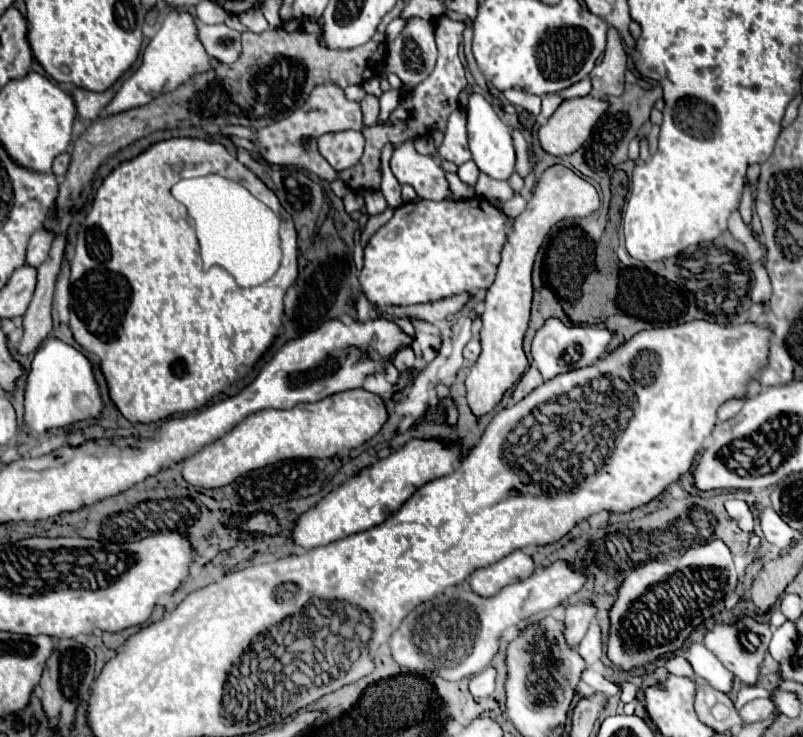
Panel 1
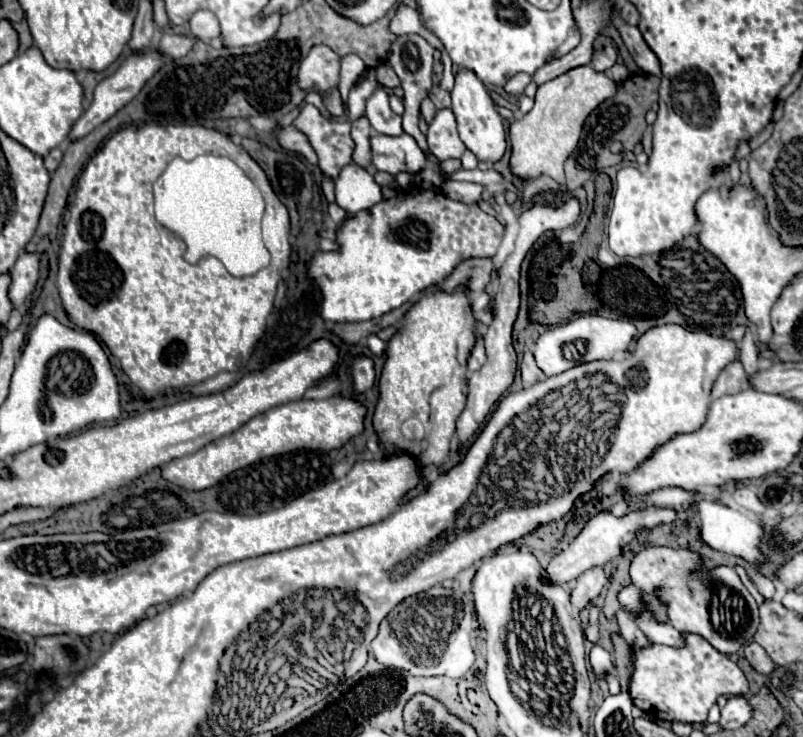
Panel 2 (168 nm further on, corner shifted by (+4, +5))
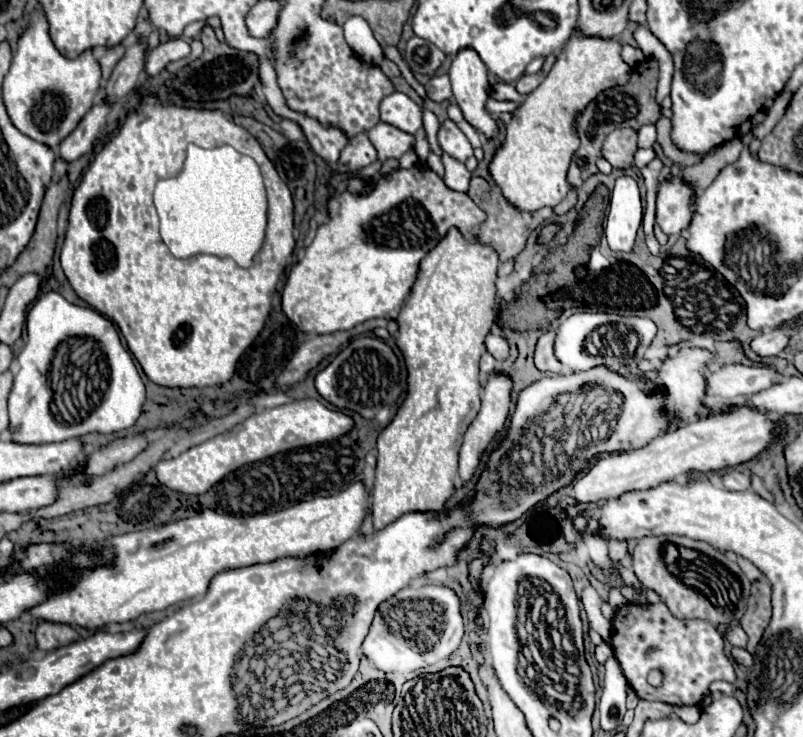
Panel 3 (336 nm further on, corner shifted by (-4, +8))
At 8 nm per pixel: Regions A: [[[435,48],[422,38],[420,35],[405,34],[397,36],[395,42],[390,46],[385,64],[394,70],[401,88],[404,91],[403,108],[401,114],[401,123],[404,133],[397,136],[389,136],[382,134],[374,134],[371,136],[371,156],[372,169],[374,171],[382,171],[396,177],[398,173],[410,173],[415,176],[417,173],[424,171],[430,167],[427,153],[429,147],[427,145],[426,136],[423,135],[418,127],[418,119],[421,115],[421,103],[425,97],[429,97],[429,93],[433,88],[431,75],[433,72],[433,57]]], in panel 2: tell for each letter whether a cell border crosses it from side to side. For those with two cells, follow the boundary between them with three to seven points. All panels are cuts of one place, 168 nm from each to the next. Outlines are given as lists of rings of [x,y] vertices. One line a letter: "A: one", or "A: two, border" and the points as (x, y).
A: two, border (404, 132), (407, 132), (426, 153)

